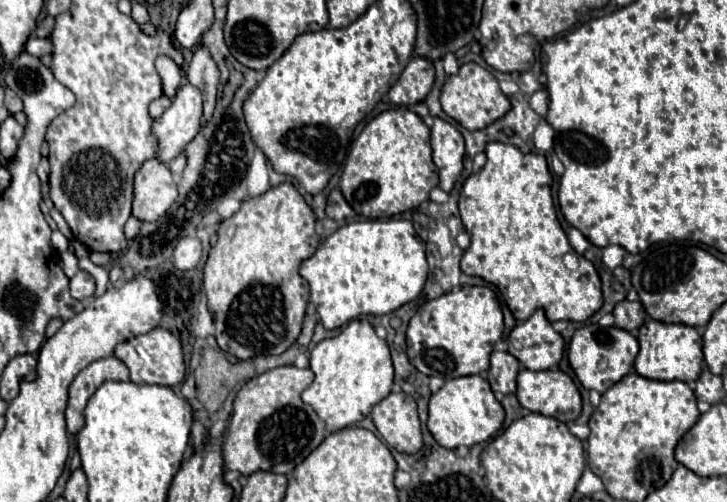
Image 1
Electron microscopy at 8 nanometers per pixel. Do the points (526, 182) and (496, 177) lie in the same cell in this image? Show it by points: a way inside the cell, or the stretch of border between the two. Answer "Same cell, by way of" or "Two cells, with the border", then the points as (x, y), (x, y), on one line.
Same cell, by way of (525, 181), (515, 190)

